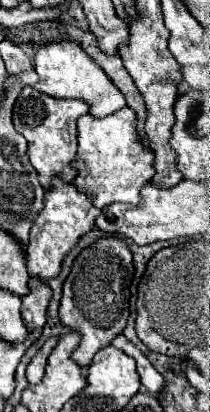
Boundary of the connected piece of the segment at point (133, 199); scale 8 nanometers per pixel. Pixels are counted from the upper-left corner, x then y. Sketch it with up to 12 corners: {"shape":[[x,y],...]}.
{"shape":[[131,107],[77,123],[73,181],[99,209],[155,175]]}

